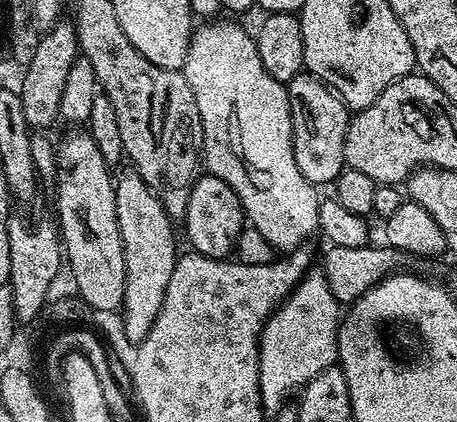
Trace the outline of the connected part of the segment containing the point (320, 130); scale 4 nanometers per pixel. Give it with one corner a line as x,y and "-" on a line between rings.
301,72
286,83
290,100
290,116
292,117
292,143
294,144
294,161
302,171
302,176
310,180
313,186
323,188
324,185
335,183
336,178
345,170
344,149
346,148
346,128
350,111
343,100
333,92
321,78
313,74

